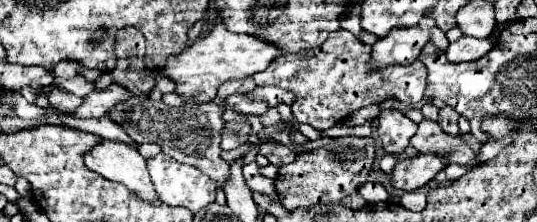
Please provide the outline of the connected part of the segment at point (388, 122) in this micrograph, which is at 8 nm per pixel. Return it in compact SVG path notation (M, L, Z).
M396 109L382 111L378 117L378 135L386 153L404 153L416 133L416 123L412 123L404 113Z

